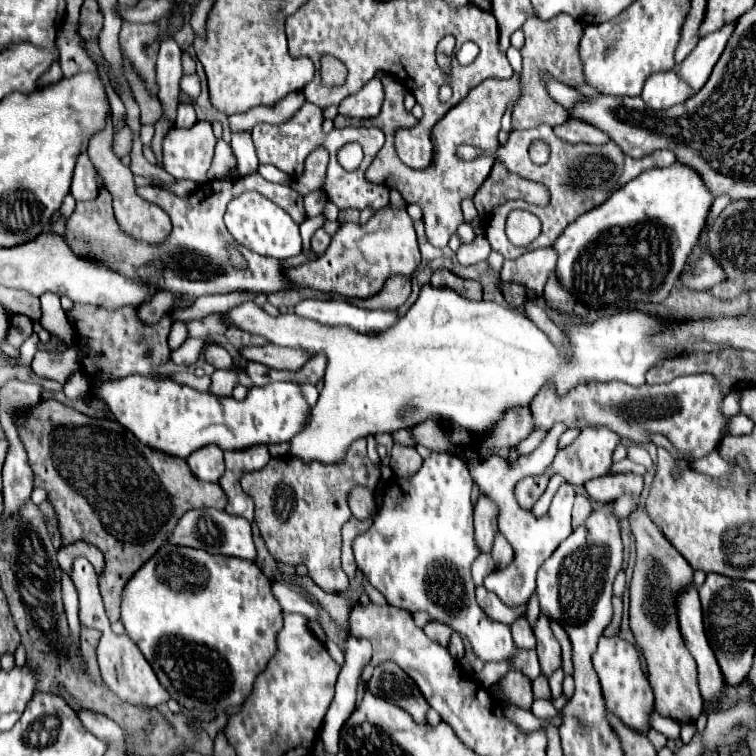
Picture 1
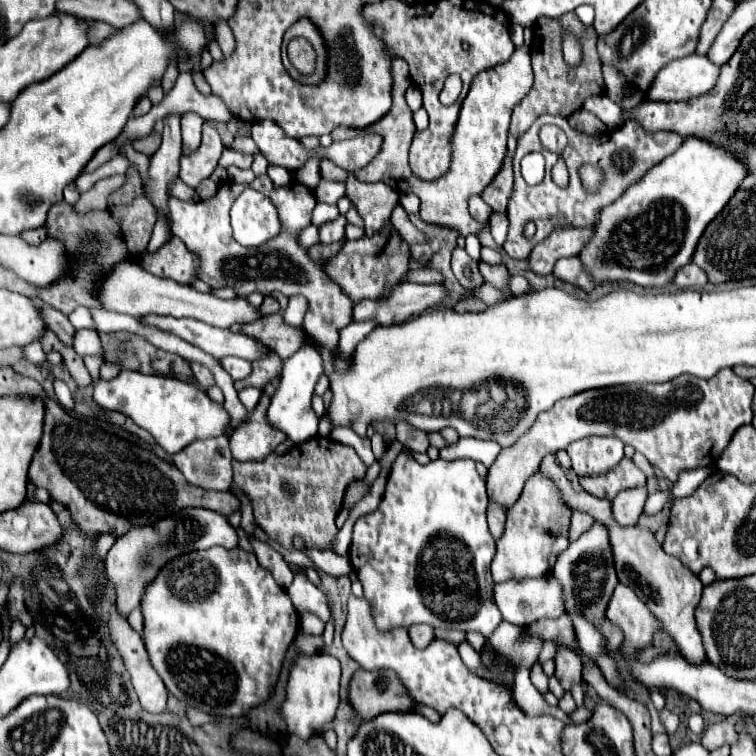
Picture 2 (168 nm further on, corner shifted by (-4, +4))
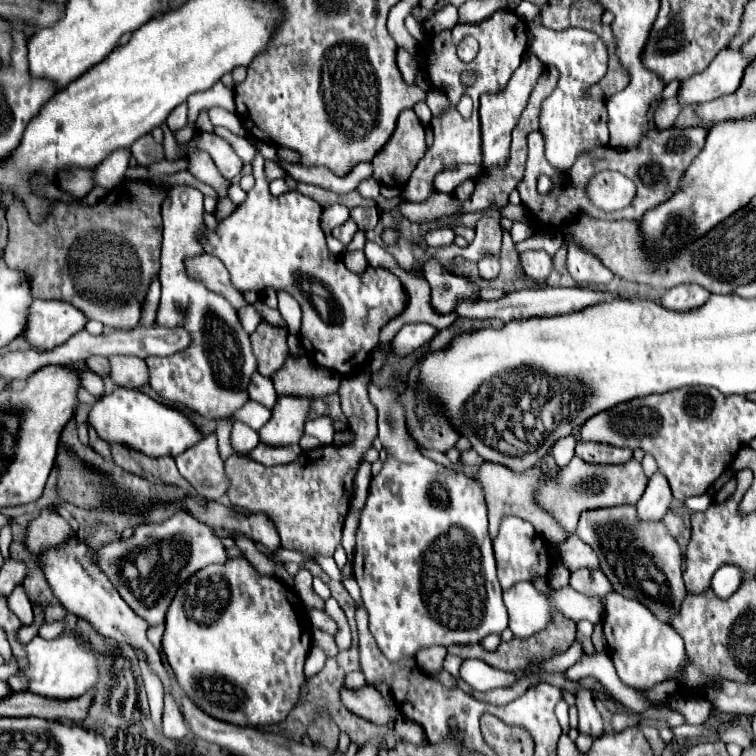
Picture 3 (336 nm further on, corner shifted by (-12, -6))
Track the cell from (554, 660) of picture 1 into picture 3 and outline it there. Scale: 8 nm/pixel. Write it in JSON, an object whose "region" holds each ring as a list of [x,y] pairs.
{"region":[[[590,690],[576,692],[576,708],[578,708],[578,716],[580,716],[578,730],[582,734],[590,734],[592,738],[602,738],[604,736],[604,720],[594,706],[594,698],[592,698]]]}

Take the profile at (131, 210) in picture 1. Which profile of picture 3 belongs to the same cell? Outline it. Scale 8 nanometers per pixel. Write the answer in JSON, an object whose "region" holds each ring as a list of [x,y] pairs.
{"region":[[[204,254],[204,256],[196,256],[196,260],[188,260],[188,274],[204,280],[204,284],[208,284],[212,292],[216,290],[216,294],[224,296],[234,308],[246,306],[244,296],[232,286],[226,266],[216,256]]]}

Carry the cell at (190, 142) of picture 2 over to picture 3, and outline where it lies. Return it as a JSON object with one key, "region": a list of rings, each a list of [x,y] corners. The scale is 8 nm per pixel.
{"region":[[[194,152],[192,156],[188,156],[188,162],[190,162],[188,172],[192,172],[198,180],[210,184],[218,192],[218,198],[228,196],[230,182],[218,172],[218,168],[216,168],[216,164],[212,164],[210,156],[204,156],[204,152]]]}

